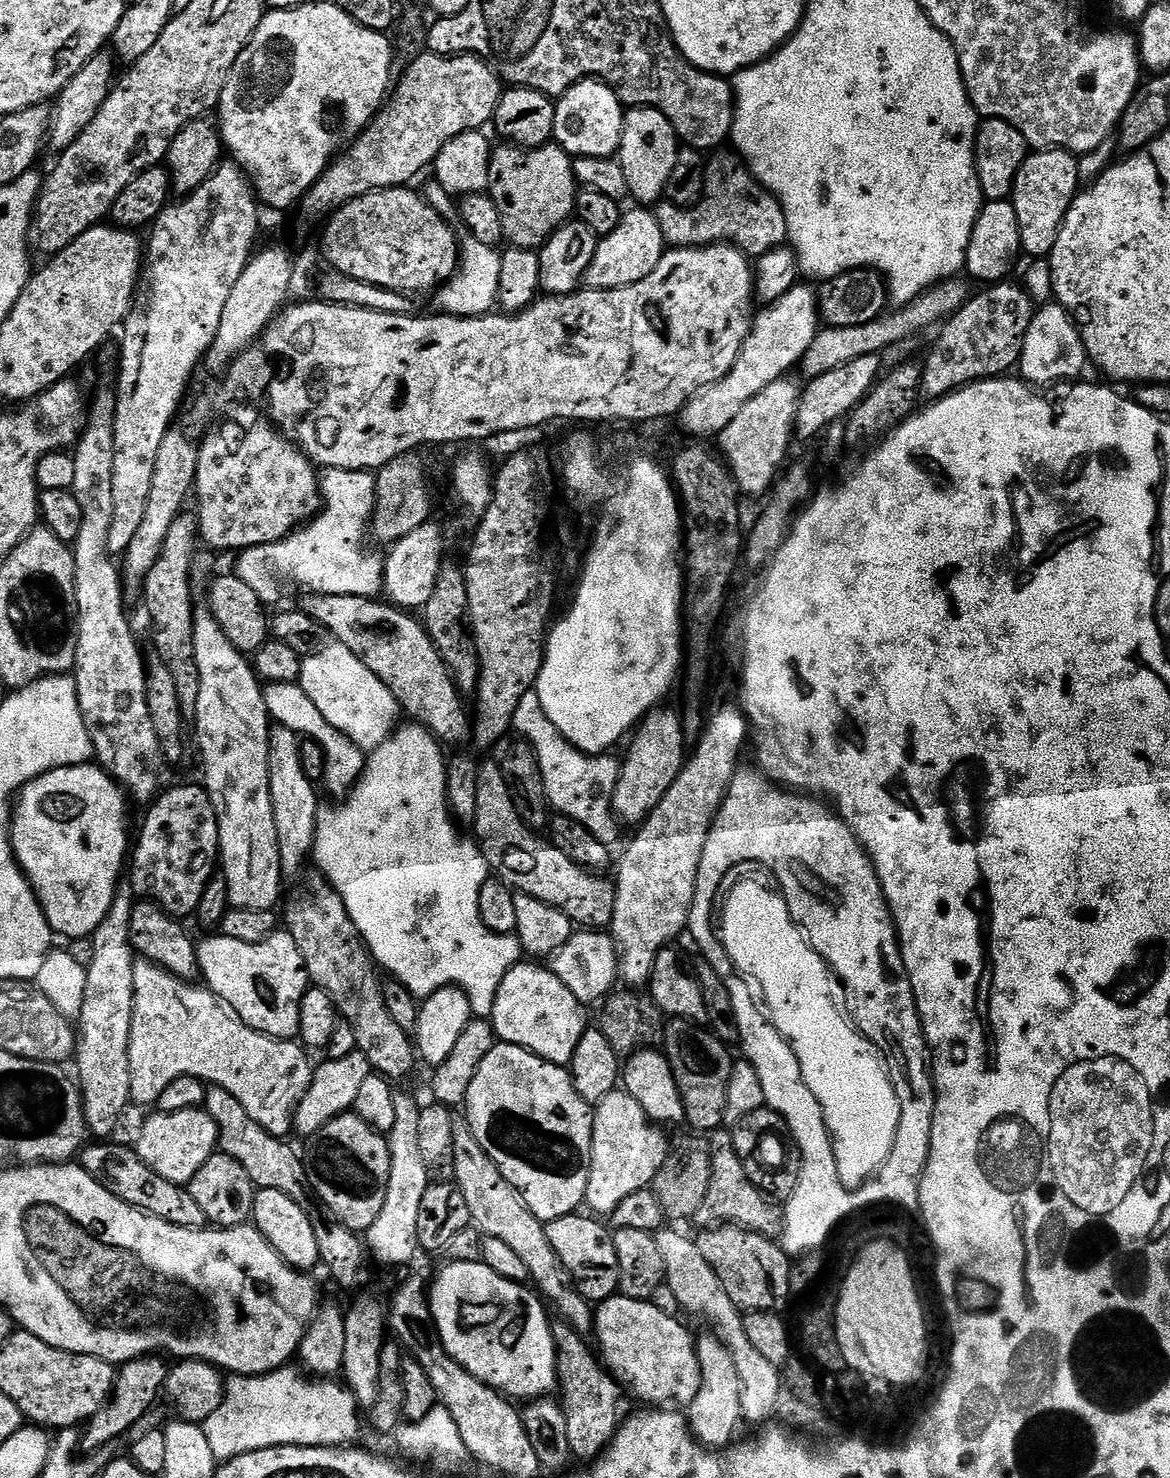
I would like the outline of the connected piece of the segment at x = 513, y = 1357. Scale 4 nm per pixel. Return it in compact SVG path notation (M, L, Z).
M448 1262L445 1265L445 1268L437 1274L436 1281L430 1284L432 1322L438 1343L467 1372L474 1374L474 1378L478 1378L505 1398L527 1402L547 1397L551 1393L548 1391L551 1388L553 1391L557 1387L558 1381L556 1343L552 1337L554 1324L553 1321L548 1321L550 1312L545 1301L531 1287L502 1278L502 1274L494 1274L494 1270L490 1270L490 1266L483 1262L475 1264Z

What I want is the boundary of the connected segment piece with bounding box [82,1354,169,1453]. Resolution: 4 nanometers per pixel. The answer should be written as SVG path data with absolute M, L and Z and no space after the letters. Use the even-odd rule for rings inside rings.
M159 1355L142 1356L119 1365L116 1385L108 1403L103 1404L82 1432L82 1448L85 1453L96 1452L99 1448L116 1442L123 1432L128 1432L156 1404L156 1395L162 1392L168 1380L169 1365ZM161 1360L161 1361L160 1361ZM88 1428L88 1429L87 1429Z

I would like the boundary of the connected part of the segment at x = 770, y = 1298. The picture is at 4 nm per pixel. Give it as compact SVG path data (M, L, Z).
M726 1224L723 1226L712 1226L701 1236L695 1237L698 1250L702 1254L702 1258L706 1258L706 1262L714 1270L714 1274L718 1278L718 1282L722 1282L722 1286L726 1290L726 1294L730 1294L730 1302L734 1302L741 1313L749 1312L774 1312L779 1313L780 1308L784 1308L788 1304L788 1296L793 1295L790 1286L790 1256L787 1251L777 1241L768 1240L762 1234L751 1232L745 1228L739 1228L736 1224Z

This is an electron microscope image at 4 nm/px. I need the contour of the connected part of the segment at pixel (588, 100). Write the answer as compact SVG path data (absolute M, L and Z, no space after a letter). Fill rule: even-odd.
M580 80L555 101L552 140L575 158L612 158L620 151L624 129L625 105L616 96L616 89L602 80Z

